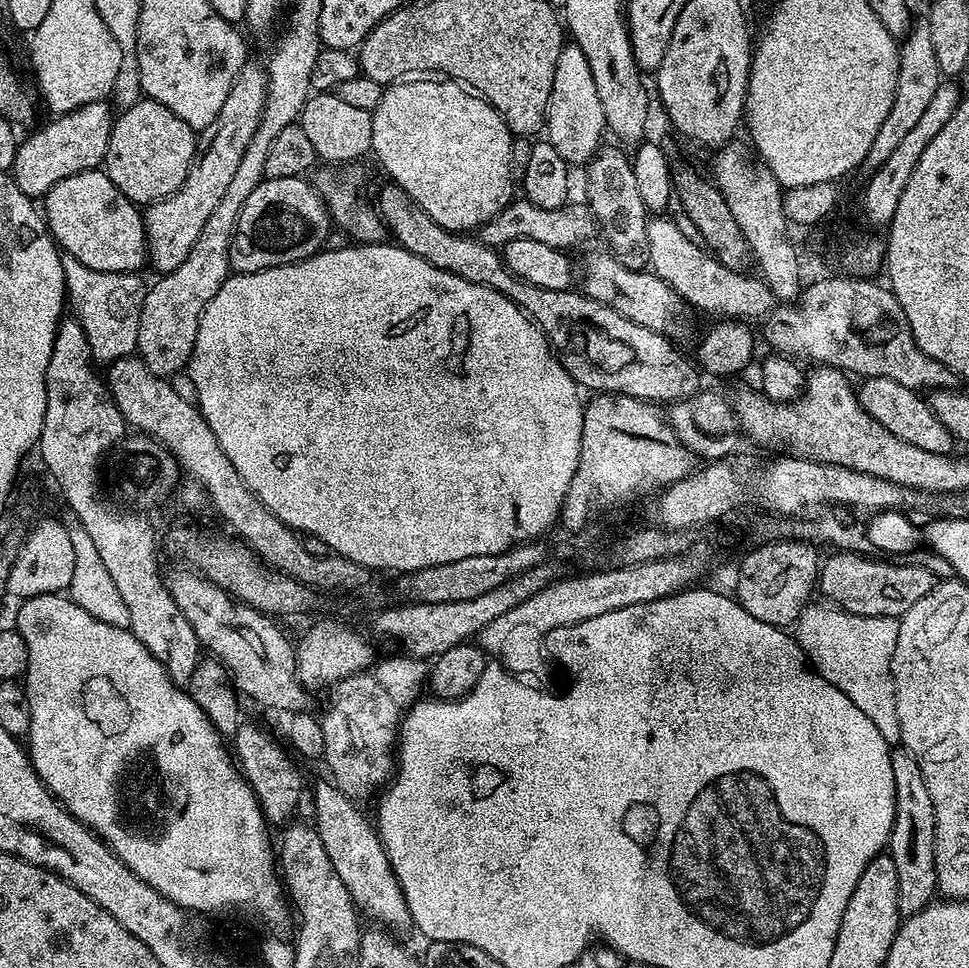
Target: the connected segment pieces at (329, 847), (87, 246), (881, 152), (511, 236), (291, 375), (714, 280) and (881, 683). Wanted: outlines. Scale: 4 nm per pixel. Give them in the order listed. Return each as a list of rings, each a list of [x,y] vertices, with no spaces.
[[[323,779],[312,788],[310,807],[316,812],[315,830],[322,838],[322,846],[326,846],[326,854],[330,854],[330,862],[334,862],[334,870],[338,870],[338,878],[342,878],[357,909],[372,922],[388,930],[409,927],[412,915],[373,821],[360,813],[361,805],[351,800],[337,784]]]
[[[102,170],[79,172],[70,174],[70,178],[62,178],[62,182],[58,182],[42,197],[42,215],[57,245],[91,270],[136,274],[149,259],[141,209],[130,198],[126,198],[126,194],[118,190],[118,186],[114,186],[114,182],[110,182],[110,178]]]
[[[913,23],[912,31],[903,37],[899,49],[900,65],[894,106],[890,106],[890,114],[886,114],[886,122],[882,122],[882,127],[878,130],[878,138],[874,138],[874,146],[870,146],[870,154],[866,154],[863,167],[868,170],[875,170],[878,166],[882,166],[882,162],[886,162],[886,158],[890,158],[890,153],[899,146],[903,136],[919,122],[922,113],[927,109],[942,82],[927,23]]]
[[[523,198],[513,199],[497,216],[490,218],[478,230],[478,239],[497,250],[503,249],[504,245],[518,238],[534,238],[534,242],[546,242],[546,246],[573,250],[572,248],[594,239],[595,236],[597,239],[598,225],[587,203],[569,202],[554,210],[542,210],[542,206],[534,206],[534,202]]]
[[[395,242],[378,244],[353,243],[340,250],[321,250],[310,258],[298,261],[297,264],[283,264],[257,272],[242,272],[229,275],[228,281],[210,298],[202,318],[198,322],[198,338],[194,342],[192,357],[188,360],[186,376],[192,379],[192,388],[196,391],[194,403],[199,408],[202,418],[214,430],[214,438],[226,450],[226,458],[234,462],[234,470],[246,482],[246,486],[260,499],[267,508],[275,514],[287,528],[293,528],[304,536],[317,536],[326,542],[327,546],[337,556],[345,556],[362,566],[379,570],[389,568],[395,574],[417,572],[426,566],[438,566],[442,562],[458,562],[458,558],[474,558],[474,554],[498,554],[505,552],[513,544],[523,544],[540,538],[543,532],[557,527],[560,519],[560,507],[566,498],[566,490],[570,490],[570,482],[574,478],[574,470],[578,470],[578,458],[582,446],[582,422],[584,421],[584,404],[580,395],[581,389],[568,371],[560,365],[560,358],[552,351],[544,331],[519,308],[514,301],[506,298],[498,290],[490,286],[482,286],[474,282],[466,282],[458,274],[450,274],[446,270],[438,270],[438,266],[430,266],[426,258],[418,258],[418,254],[410,254],[410,250],[400,247]]]
[[[656,216],[649,219],[647,226],[648,258],[651,269],[657,276],[660,276],[671,286],[683,299],[687,305],[692,305],[706,311],[725,316],[728,318],[743,318],[750,320],[750,317],[758,320],[767,317],[769,312],[775,307],[775,293],[761,277],[752,277],[752,274],[730,270],[724,266],[720,260],[712,256],[705,249],[696,250],[697,241],[690,237],[674,222],[666,219],[666,216]]]
[[[809,603],[794,625],[796,642],[804,651],[804,657],[819,676],[826,678],[830,686],[838,686],[838,690],[878,726],[878,734],[882,734],[890,746],[899,745],[898,706],[892,681],[899,619],[895,616],[855,616],[831,603],[816,603]]]

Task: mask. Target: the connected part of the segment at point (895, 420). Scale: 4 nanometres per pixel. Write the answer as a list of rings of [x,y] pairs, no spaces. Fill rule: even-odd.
[[[869,376],[861,384],[864,385],[859,385],[858,395],[866,414],[875,422],[881,423],[886,430],[890,430],[895,438],[900,438],[902,442],[908,442],[919,450],[929,451],[930,454],[949,455],[953,451],[952,435],[948,433],[946,426],[942,426],[942,422],[938,422],[934,410],[917,389],[877,376]]]

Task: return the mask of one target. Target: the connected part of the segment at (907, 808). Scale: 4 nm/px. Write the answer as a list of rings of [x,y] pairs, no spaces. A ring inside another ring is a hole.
[[[892,748],[890,766],[894,769],[894,826],[888,839],[887,851],[894,862],[894,870],[898,870],[898,910],[901,917],[907,918],[933,903],[938,892],[934,802],[930,802],[926,778],[922,778],[922,770],[918,770],[918,762],[907,748]]]

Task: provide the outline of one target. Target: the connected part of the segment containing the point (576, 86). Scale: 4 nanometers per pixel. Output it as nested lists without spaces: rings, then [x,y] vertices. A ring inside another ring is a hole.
[[[567,41],[558,54],[554,72],[554,84],[548,99],[544,132],[547,143],[558,150],[558,154],[569,164],[585,165],[600,147],[602,134],[606,130],[606,122],[602,114],[601,99],[595,89],[594,76],[590,64],[586,61],[581,47],[575,41]]]

